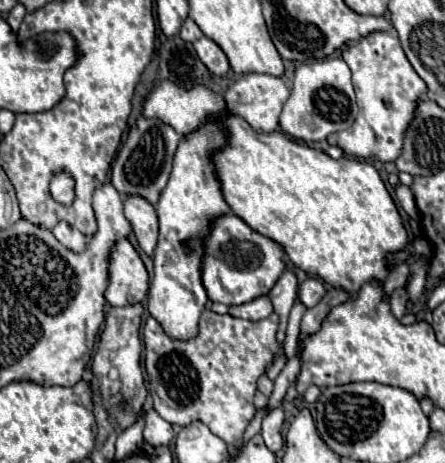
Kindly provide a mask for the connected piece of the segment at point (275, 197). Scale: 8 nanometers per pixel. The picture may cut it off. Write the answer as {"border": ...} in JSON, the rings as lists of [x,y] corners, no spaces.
{"border":[[[227,115],[225,131],[229,143],[225,149],[215,153],[213,159],[225,201],[235,215],[239,215],[257,233],[279,243],[295,267],[307,275],[321,277],[335,289],[357,295],[363,283],[385,283],[393,269],[387,263],[387,255],[403,251],[409,239],[401,215],[373,165],[347,157],[335,161],[323,151],[311,149],[307,145],[297,145],[295,141],[287,139],[287,135],[277,131],[255,133],[247,121],[235,115]]]}

